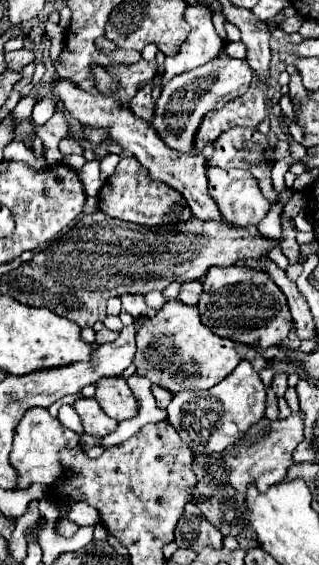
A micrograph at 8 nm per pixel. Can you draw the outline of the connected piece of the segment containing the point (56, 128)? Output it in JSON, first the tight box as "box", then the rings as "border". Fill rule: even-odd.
{"box":[33,113,69,167],"border":[[[55,113],[43,127],[33,127],[33,129],[35,129],[37,137],[43,141],[47,165],[51,167],[55,163],[61,163],[61,153],[59,153],[57,145],[69,133],[69,125],[67,125],[63,113]]]}

